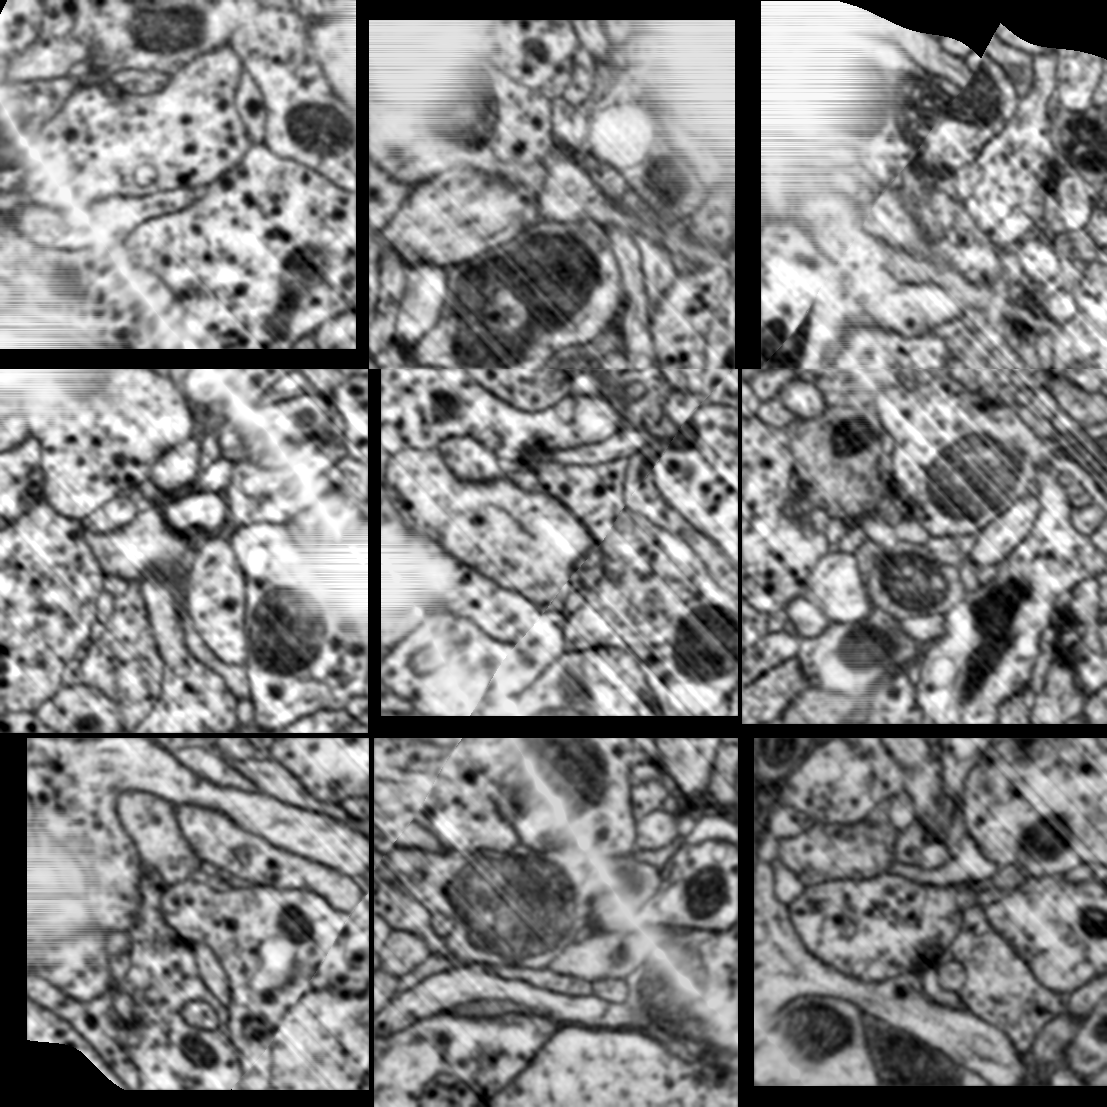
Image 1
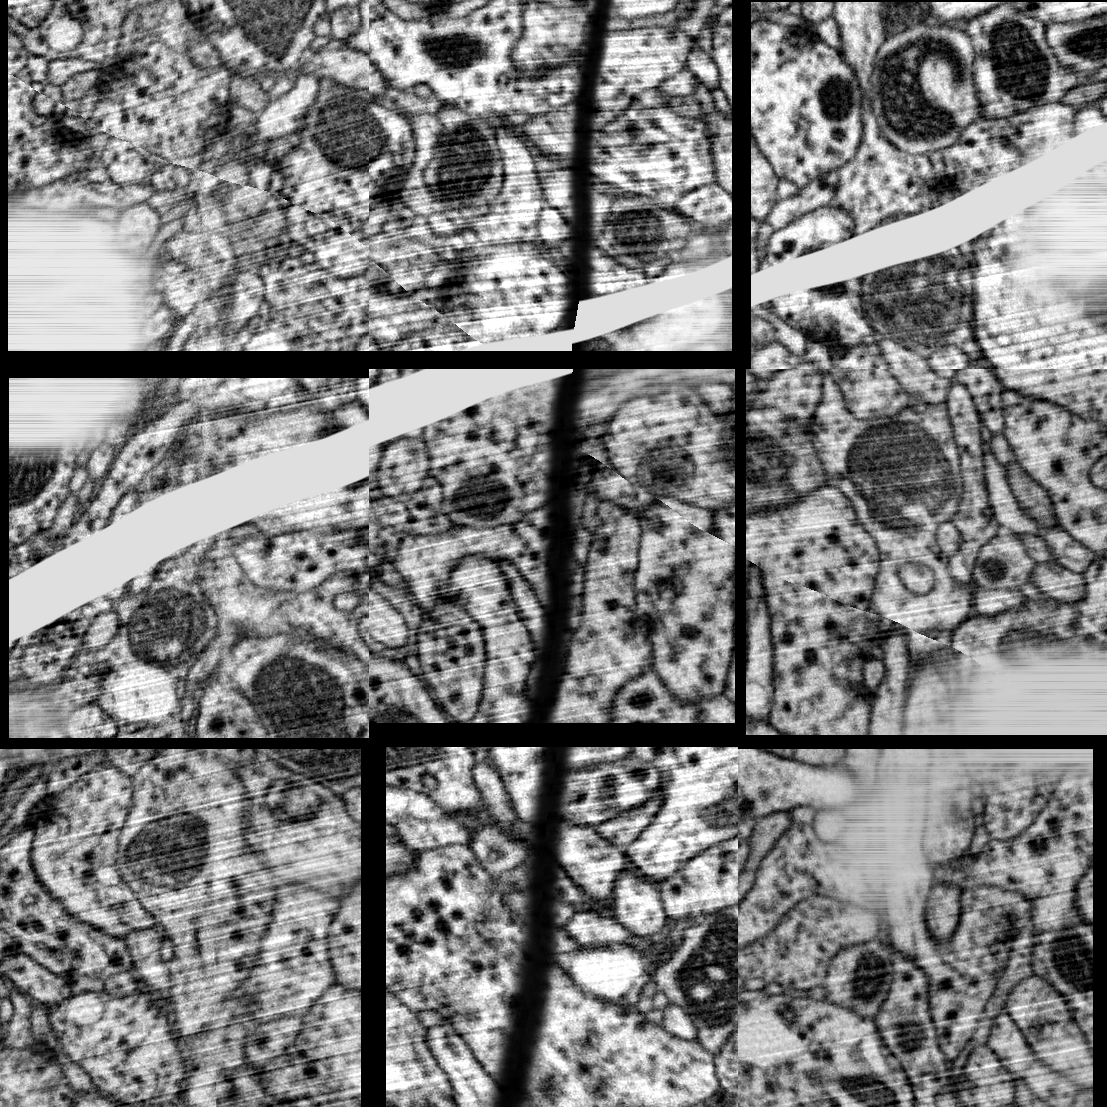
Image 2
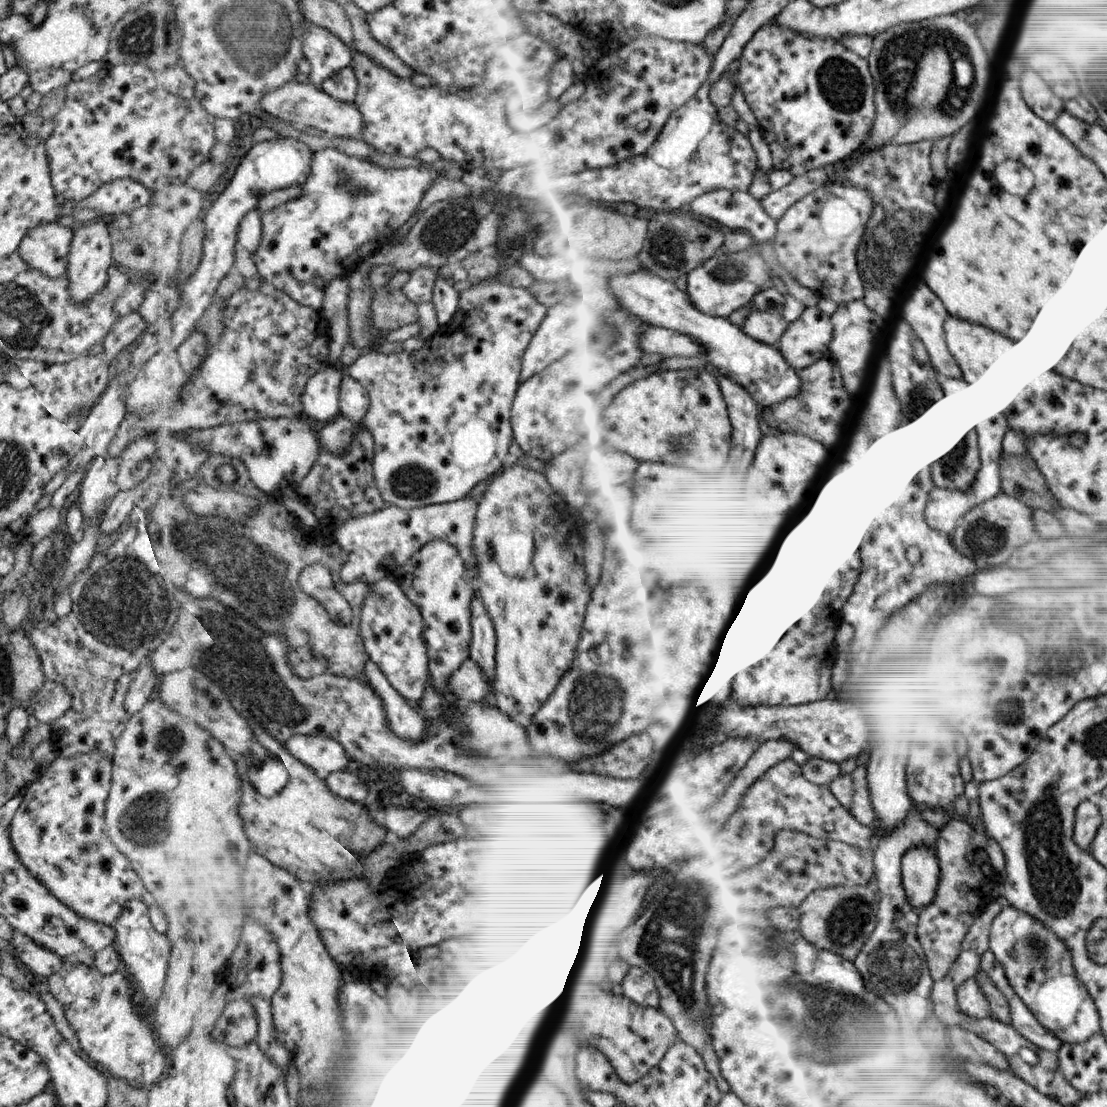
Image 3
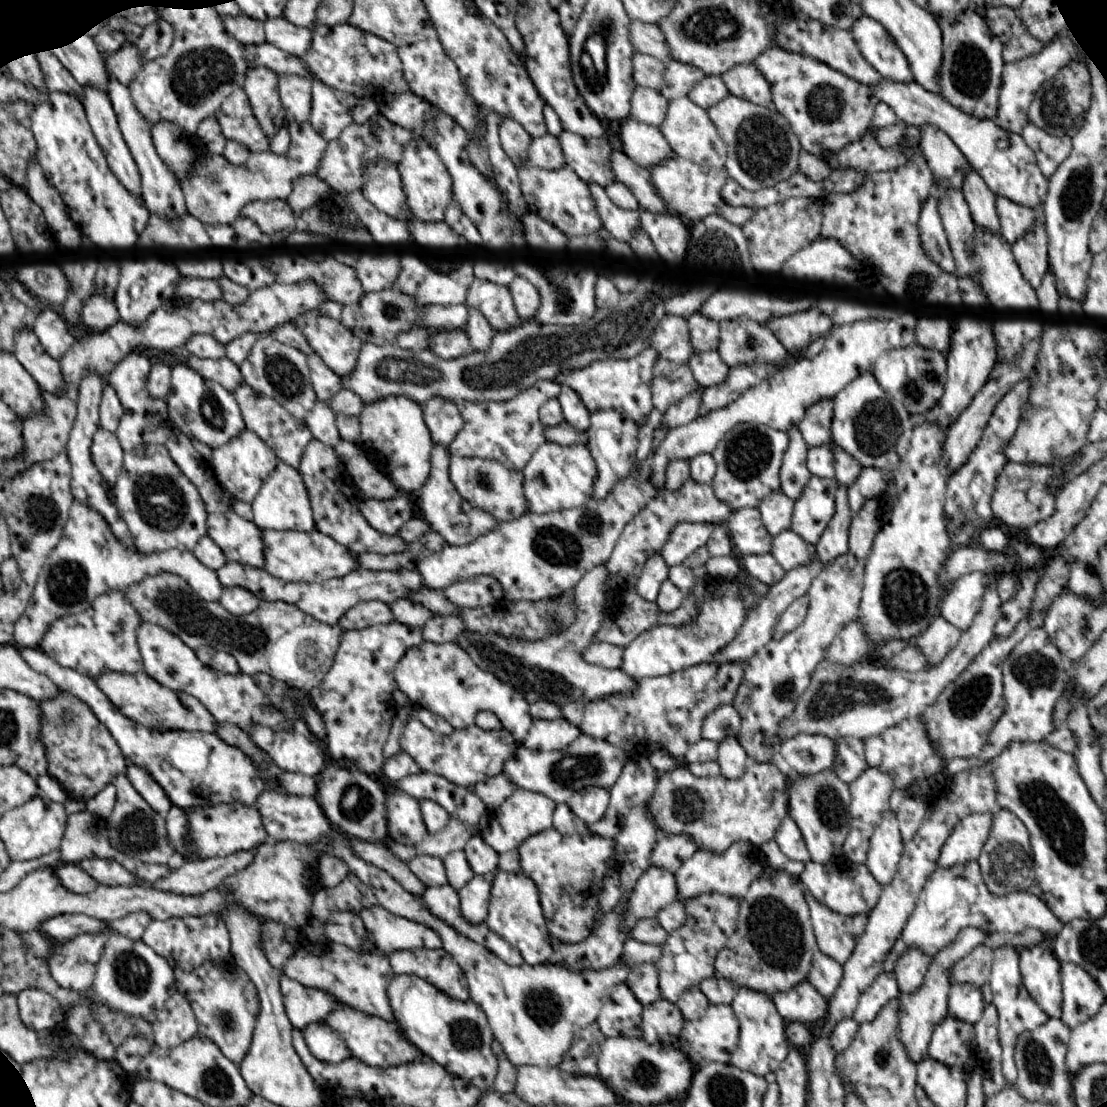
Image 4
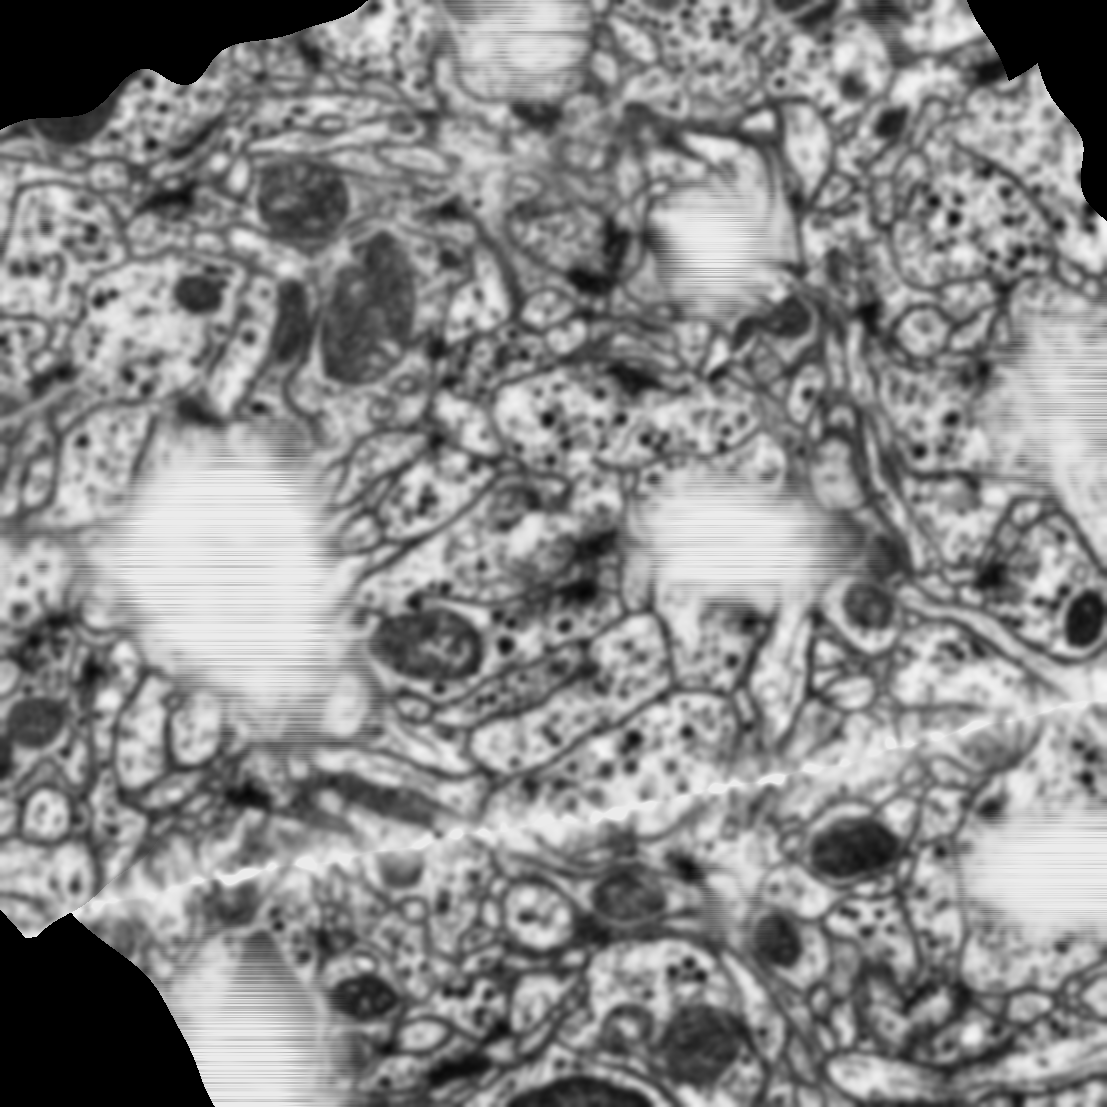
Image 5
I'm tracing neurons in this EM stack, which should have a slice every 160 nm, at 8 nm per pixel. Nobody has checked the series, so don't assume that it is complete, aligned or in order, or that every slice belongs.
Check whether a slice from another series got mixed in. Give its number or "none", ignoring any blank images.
4

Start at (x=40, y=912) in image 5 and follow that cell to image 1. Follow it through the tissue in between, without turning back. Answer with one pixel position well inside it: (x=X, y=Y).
(x=12, y=432)

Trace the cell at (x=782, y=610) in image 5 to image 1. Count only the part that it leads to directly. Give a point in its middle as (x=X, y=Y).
(x=765, y=701)

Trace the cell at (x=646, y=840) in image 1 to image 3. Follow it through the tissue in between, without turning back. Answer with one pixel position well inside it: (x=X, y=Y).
(x=766, y=328)

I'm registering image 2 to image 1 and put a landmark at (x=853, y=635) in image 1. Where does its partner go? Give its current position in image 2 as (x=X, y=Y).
(x=549, y=191)

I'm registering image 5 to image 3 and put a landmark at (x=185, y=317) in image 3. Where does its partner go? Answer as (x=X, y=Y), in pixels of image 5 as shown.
(x=567, y=156)

